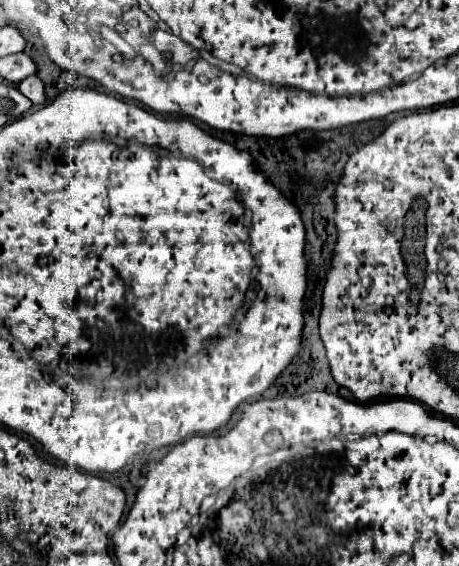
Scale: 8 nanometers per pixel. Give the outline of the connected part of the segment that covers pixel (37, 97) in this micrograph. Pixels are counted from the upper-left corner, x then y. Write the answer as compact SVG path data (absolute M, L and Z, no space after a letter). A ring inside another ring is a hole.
M31 75L27 79L23 79L19 83L21 93L33 103L33 105L43 105L45 103L45 89L43 89L43 81L37 75Z

